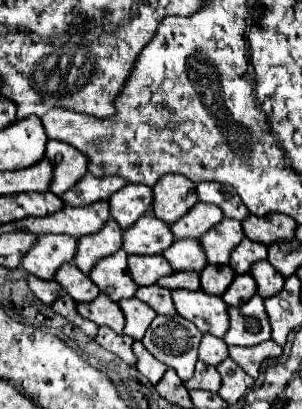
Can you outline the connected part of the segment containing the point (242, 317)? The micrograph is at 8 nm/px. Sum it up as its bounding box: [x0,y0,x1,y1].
[225,295,271,345]

